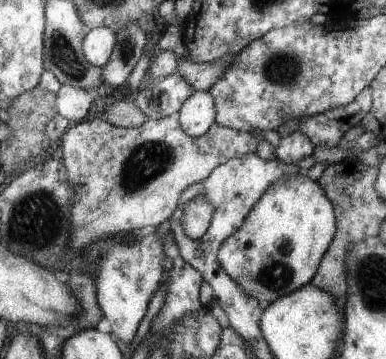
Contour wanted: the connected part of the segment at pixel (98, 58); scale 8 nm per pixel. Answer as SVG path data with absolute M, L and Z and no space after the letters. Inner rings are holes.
M111 27L89 29L83 40L87 60L98 67L104 67L110 61L117 44L117 32Z

